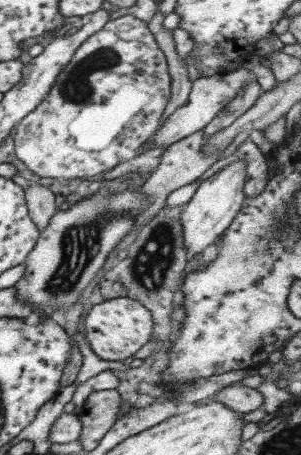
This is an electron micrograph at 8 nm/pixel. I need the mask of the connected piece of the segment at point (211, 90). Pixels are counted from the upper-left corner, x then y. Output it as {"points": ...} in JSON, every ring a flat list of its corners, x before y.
{"points":[[241,67,234,69,233,71,223,72,221,75,202,76,201,78,196,79,192,82,187,101,167,117,159,131,155,133,154,142,145,143,145,145,148,146,146,150,158,146,169,146,174,142,183,140,184,137,189,136,198,130,202,130,202,128,207,126,207,124,220,113,220,110,223,107,231,103,231,100,240,93,240,90,248,86,252,80,256,80,255,75,248,69]]}

